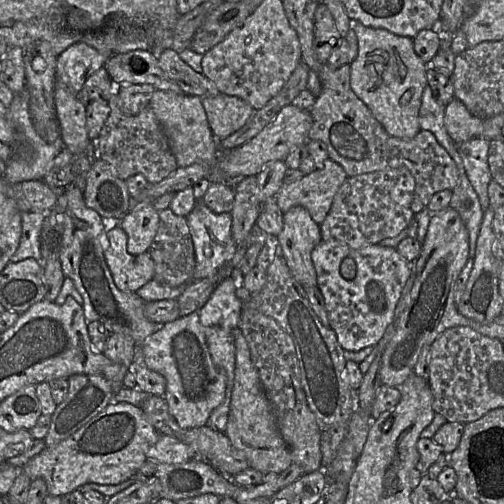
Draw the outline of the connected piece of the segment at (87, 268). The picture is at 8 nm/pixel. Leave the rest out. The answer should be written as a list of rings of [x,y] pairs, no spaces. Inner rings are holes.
[[[75,184],[69,185],[60,194],[67,197],[65,227],[62,236],[60,262],[65,277],[73,280],[75,287],[83,298],[83,310],[88,322],[102,322],[110,333],[122,333],[135,341],[135,361],[131,366],[137,389],[151,395],[163,396],[166,389],[165,378],[150,370],[144,363],[139,349],[140,344],[151,334],[158,325],[148,320],[144,314],[145,301],[136,293],[121,291],[114,283],[111,271],[104,257],[104,234],[110,224],[95,210],[86,206],[83,191]]]

